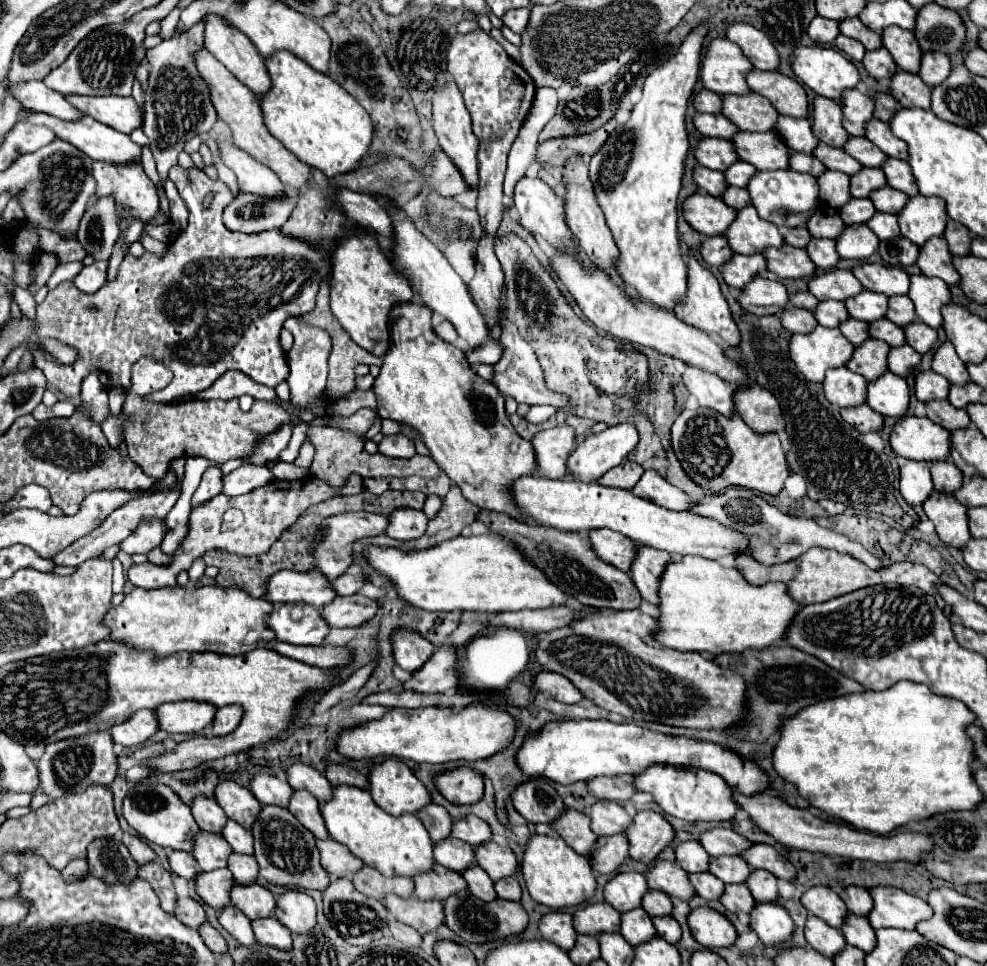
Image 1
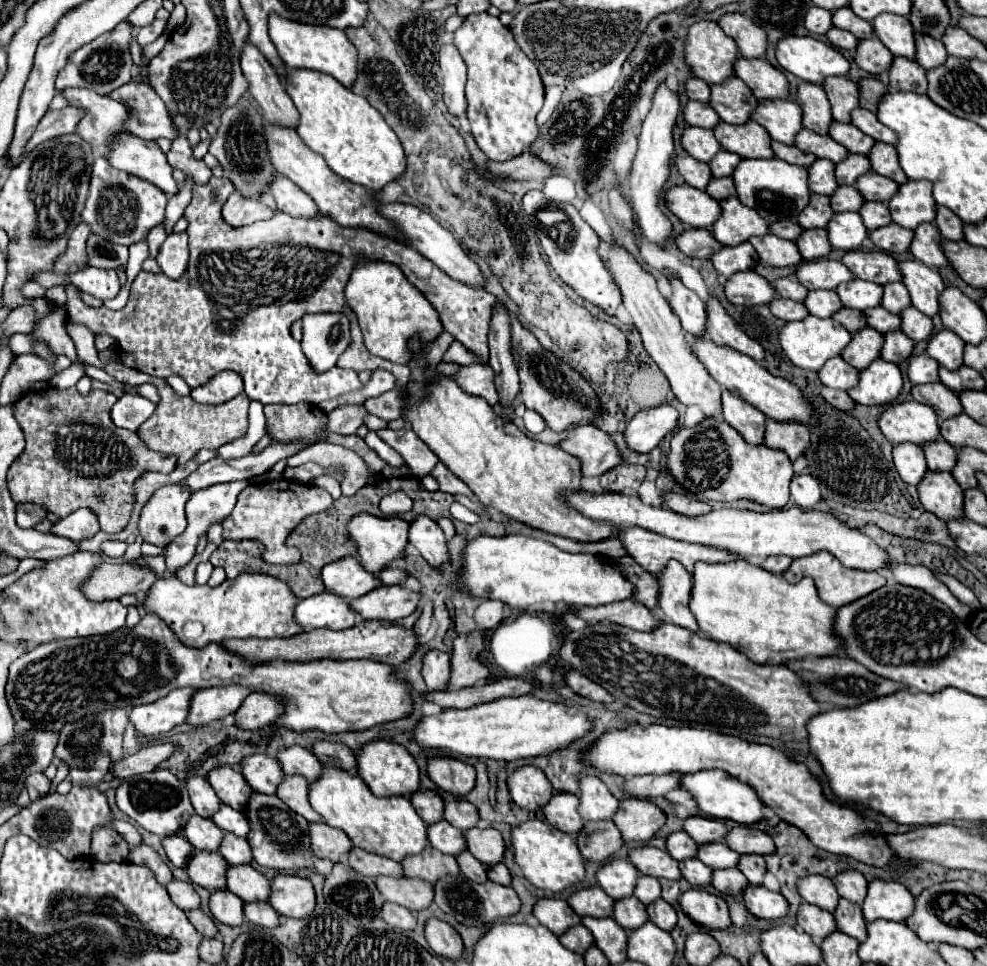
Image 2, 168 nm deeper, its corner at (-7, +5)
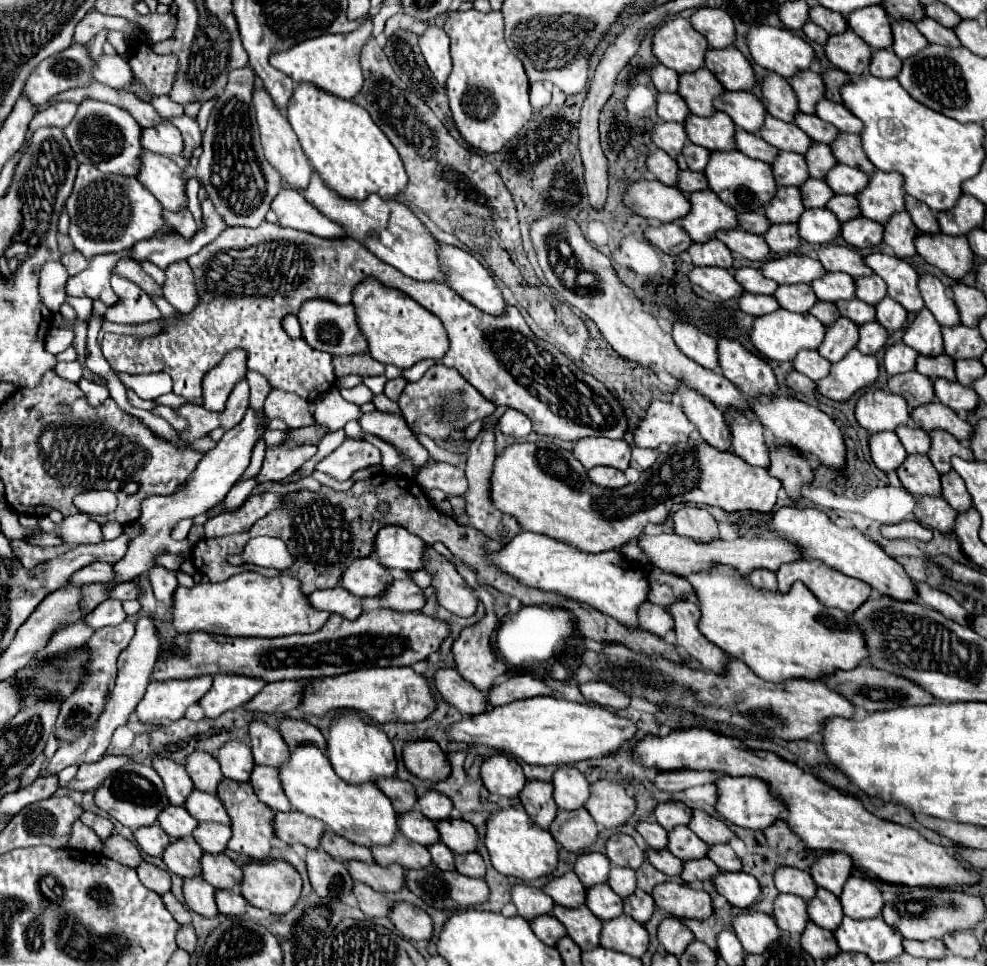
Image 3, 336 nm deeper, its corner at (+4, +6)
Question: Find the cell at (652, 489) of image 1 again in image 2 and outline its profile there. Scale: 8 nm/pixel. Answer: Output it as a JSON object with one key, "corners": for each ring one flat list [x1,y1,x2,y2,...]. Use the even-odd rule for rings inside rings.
{"corners":[[668,493,666,495,666,507,672,509,674,513,686,515,686,517,698,517,704,513,710,513,710,505,696,501,696,499,688,499,686,495,678,495,678,493]]}

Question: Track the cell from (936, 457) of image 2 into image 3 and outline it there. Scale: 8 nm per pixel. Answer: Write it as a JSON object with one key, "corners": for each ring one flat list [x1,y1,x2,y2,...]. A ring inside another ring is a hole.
{"corners":[[907,426,907,428,895,430,895,434,903,442,907,454,921,454,921,456,929,454,929,450,931,450,931,436,927,432,923,432,921,428]]}

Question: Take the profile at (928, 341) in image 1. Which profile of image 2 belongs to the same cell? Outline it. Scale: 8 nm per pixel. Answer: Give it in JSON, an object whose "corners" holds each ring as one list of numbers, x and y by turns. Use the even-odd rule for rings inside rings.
{"corners":[[906,307,900,313,900,321,902,321,902,325,900,325,902,333,906,333,912,341,928,339,932,333,932,319,914,307]]}

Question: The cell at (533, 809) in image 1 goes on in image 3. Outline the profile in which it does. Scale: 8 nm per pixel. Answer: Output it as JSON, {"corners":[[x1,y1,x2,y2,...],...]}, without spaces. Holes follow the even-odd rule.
{"corners":[[505,754,487,758,481,766,481,778,485,788,491,794,497,794,503,798,517,798,527,784,527,778,519,762]]}

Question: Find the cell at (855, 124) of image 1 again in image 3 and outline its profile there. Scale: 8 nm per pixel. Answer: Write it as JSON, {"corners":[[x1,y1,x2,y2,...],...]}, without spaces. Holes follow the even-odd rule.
{"corners":[[799,72,799,76,789,78,795,94,799,96,799,110,805,114,815,114,817,102,825,98,825,82,817,72]]}

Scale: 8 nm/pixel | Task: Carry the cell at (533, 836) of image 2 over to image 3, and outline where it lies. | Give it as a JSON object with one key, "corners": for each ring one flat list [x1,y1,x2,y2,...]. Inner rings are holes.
{"corners":[[507,808,487,818,485,846,491,856,491,864,505,876,519,878,523,882,531,882,543,876,549,876,559,864,559,846,549,830,539,828,525,810]]}

